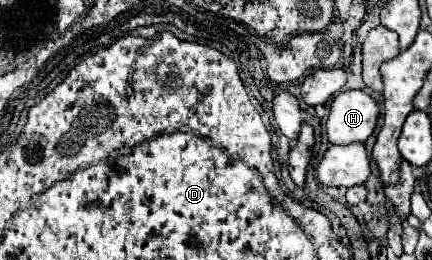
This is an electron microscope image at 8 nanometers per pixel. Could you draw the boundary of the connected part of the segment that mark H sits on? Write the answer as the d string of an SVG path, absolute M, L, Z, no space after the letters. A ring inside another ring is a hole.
M362 90L340 92L330 104L328 140L330 144L366 142L374 134L378 118L380 108L370 94Z

